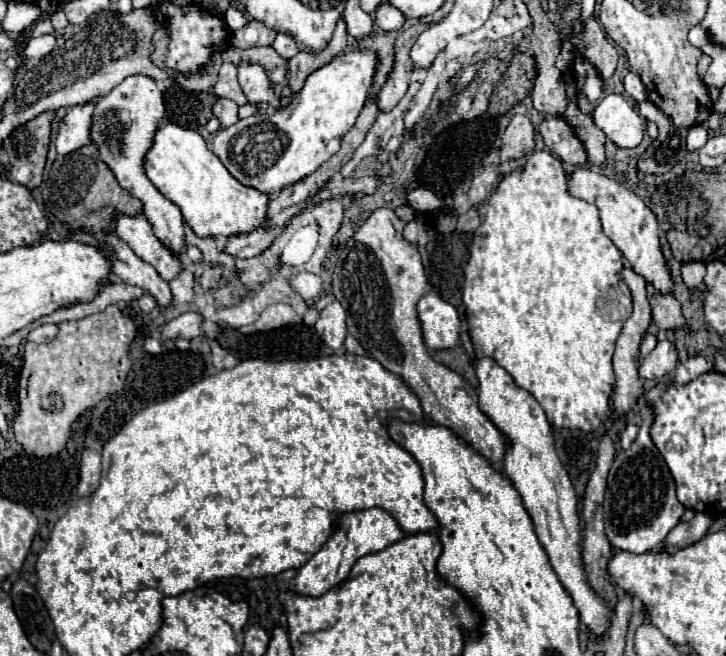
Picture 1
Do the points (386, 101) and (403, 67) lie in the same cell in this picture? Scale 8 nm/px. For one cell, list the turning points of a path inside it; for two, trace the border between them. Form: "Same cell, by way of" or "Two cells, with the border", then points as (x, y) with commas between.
Same cell, by way of (394, 97)

